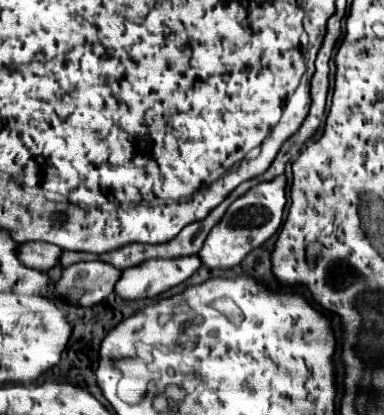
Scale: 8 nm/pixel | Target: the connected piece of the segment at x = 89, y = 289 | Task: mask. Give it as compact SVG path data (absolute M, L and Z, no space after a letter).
M78 262L64 270L54 294L80 306L94 306L114 292L120 276L122 270L108 262Z

